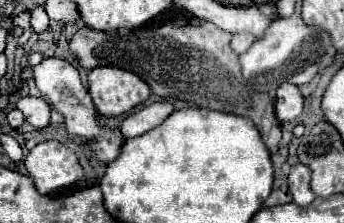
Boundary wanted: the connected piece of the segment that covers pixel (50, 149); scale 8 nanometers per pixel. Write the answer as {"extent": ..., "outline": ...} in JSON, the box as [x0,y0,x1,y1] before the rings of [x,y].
{"extent":[24,141,82,195],"outline":[[[58,141],[38,143],[26,155],[24,165],[42,195],[68,187],[82,177],[82,167],[76,155]]]}

